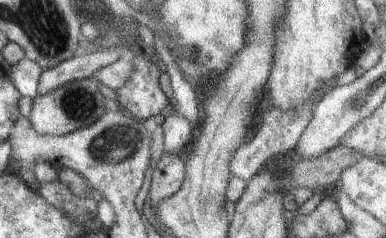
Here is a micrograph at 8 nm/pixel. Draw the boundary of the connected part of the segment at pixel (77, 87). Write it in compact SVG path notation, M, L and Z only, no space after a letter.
M89 77L63 84L59 89L47 93L47 95L36 95L32 99L32 109L27 114L33 129L39 135L67 135L84 127L93 125L96 119L101 119L107 111L105 97L98 88L100 81L98 77Z

